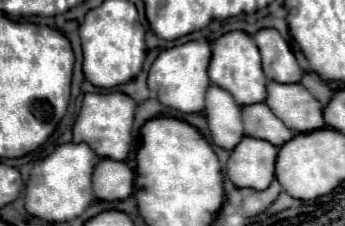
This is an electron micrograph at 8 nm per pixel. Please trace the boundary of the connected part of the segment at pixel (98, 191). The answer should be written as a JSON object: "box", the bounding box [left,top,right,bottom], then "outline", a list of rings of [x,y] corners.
{"box":[94,159,134,201],"outline":[[[102,159],[94,169],[94,195],[102,201],[120,201],[134,191],[134,171],[126,163]]]}

